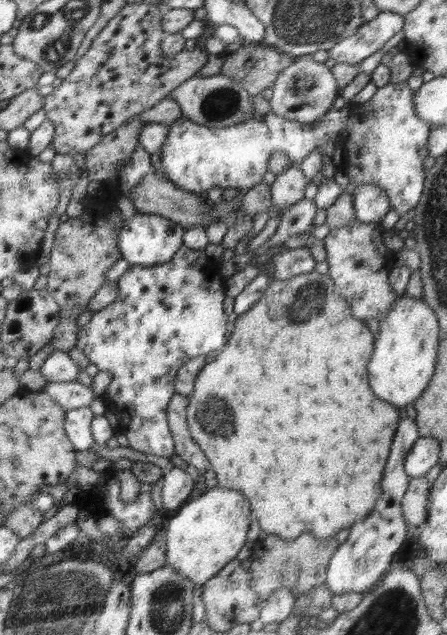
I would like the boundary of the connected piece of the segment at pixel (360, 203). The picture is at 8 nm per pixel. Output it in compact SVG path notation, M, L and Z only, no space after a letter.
M359 185L352 192L356 219L363 222L382 220L392 208L388 196L375 185Z

